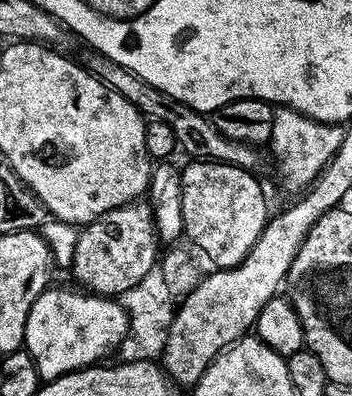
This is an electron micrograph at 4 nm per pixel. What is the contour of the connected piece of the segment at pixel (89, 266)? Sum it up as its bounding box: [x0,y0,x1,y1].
[69,199,161,297]

